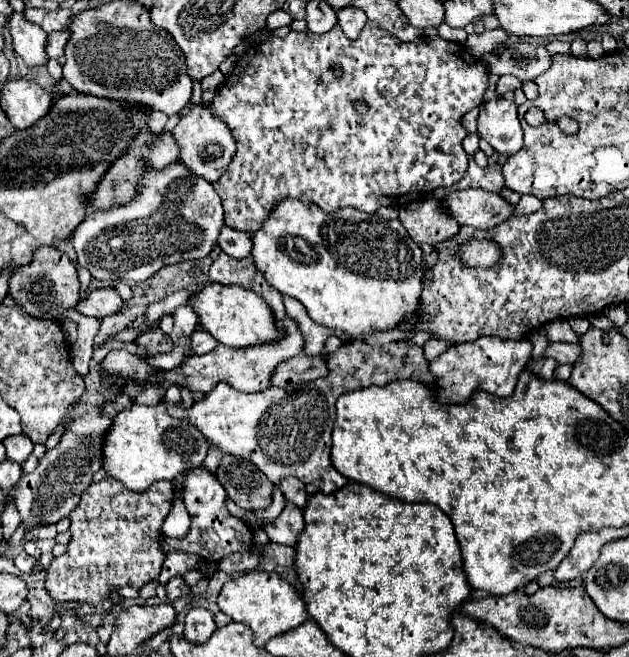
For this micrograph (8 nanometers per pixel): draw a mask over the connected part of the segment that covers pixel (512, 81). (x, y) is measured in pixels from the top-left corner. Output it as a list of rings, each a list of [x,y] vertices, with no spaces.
[[[502,76],[498,80],[498,94],[506,94],[508,90],[514,92],[520,86],[522,86],[522,82],[518,82],[518,78],[514,78],[514,76]]]

